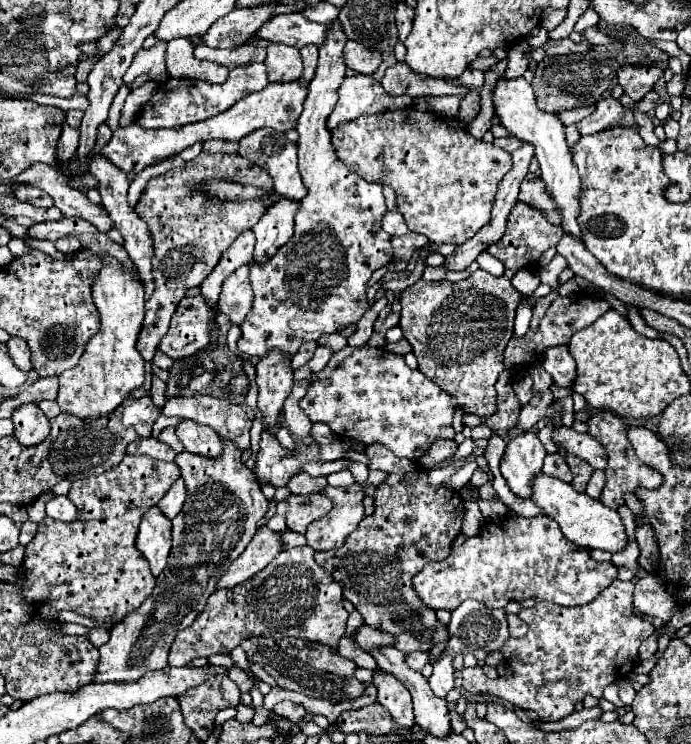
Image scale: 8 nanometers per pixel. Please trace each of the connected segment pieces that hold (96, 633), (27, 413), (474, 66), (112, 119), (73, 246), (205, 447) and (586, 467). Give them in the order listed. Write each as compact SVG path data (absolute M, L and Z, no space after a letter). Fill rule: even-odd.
M99 627L91 628L87 637L94 644L94 646L96 646L96 648L99 648L109 640L109 635L110 633L108 630Z
M34 402L16 408L12 414L12 422L14 422L14 436L24 446L40 444L50 432L50 420Z
M493 55L490 57L480 57L478 56L475 61L471 62L469 65L469 69L472 70L481 70L481 71L486 71L488 70L491 66L496 64L499 60L495 58Z
M122 84L110 106L106 123L108 124L108 126L110 126L112 132L114 132L114 130L119 127L121 110L129 93L130 88L126 84Z
M60 238L54 242L54 246L62 252L62 254L76 254L80 250L80 242L72 240L72 238Z
M184 420L176 426L176 436L184 444L184 448L192 454L202 456L218 456L222 452L220 438L216 432L204 424L196 424L192 420Z
M566 456L566 462L574 474L574 480L572 480L572 486L578 490L578 492L584 492L586 488L586 482L588 482L588 476L592 474L592 468L588 462L576 458L576 456Z

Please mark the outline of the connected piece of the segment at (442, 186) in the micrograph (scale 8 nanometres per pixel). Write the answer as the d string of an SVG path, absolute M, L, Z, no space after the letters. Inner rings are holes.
M416 108L388 110L380 114L362 114L352 122L342 122L332 130L332 146L336 156L348 170L368 182L388 184L396 192L398 212L404 216L412 232L428 236L434 244L464 244L484 224L488 224L494 196L504 174L512 168L510 154L494 144L484 144L470 136L466 128L452 128L446 118Z

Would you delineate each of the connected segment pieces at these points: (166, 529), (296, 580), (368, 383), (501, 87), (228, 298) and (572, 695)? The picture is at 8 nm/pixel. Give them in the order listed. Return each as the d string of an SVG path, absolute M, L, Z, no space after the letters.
M152 506L140 522L140 530L136 536L136 548L150 562L150 570L154 576L158 576L166 566L166 558L172 546L170 532L172 532L170 520L158 510L158 506Z
M308 546L284 550L264 570L254 574L250 580L246 580L230 590L224 590L224 588L214 590L208 598L206 608L192 622L192 626L178 632L178 636L170 648L168 664L170 666L188 666L190 660L194 660L198 656L208 658L210 654L216 654L216 652L230 654L230 650L234 650L240 644L240 640L244 640L248 636L256 636L256 634L272 636L276 640L286 638L286 636L306 638L306 640L314 640L314 642L324 642L326 646L336 650L338 640L346 632L346 620L348 620L348 612L342 606L342 598L344 598L342 586L332 580L330 572L324 572L324 568L320 568L312 560L312 554L314 554L314 550Z
M356 348L352 356L342 360L330 378L326 380L314 380L306 392L306 396L300 400L300 408L308 414L312 422L324 422L342 438L350 438L354 442L364 444L384 444L396 452L400 458L420 458L428 444L436 438L454 438L452 428L452 414L454 406L450 402L450 396L436 386L428 376L424 376L420 370L412 370L406 366L402 354L392 354L384 348Z
M500 78L496 88L494 88L494 108L496 108L496 114L500 118L500 124L506 130L510 130L516 138L526 140L534 146L534 156L540 162L546 192L552 198L552 202L556 204L564 232L568 232L576 240L582 240L582 232L580 232L580 224L578 224L582 180L580 180L578 168L572 160L572 152L566 144L562 122L558 120L556 114L548 114L548 112L536 108L532 86L524 78L516 78L516 80Z
M240 266L232 276L222 284L218 298L218 312L230 318L230 324L240 326L246 314L252 310L252 288L248 282L248 266Z
M614 580L606 590L598 594L596 600L584 606L558 606L558 604L548 604L548 602L536 602L532 608L520 610L520 618L530 626L528 634L522 638L510 638L508 644L502 648L502 654L510 668L514 670L514 676L510 680L490 680L482 674L482 668L462 668L464 676L464 690L472 694L480 692L490 692L518 708L534 712L540 720L562 720L568 714L574 712L574 704L580 702L586 694L600 698L602 690L610 684L616 682L618 678L624 680L636 660L638 660L638 646L642 640L652 636L654 626L652 622L640 618L632 610L632 582L622 582Z

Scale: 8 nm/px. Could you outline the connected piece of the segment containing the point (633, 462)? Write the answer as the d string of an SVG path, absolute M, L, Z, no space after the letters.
M604 410L604 412L598 412L598 414L590 416L586 424L588 424L588 434L594 436L604 446L604 450L608 454L608 466L604 470L606 472L606 484L604 484L602 494L600 494L600 502L602 504L606 504L608 508L618 510L624 504L624 494L628 494L628 492L634 494L638 488L656 490L656 488L660 488L664 484L664 476L656 468L644 464L636 456L628 436L626 436L626 424L624 424L624 420L620 416L616 416L610 410Z

